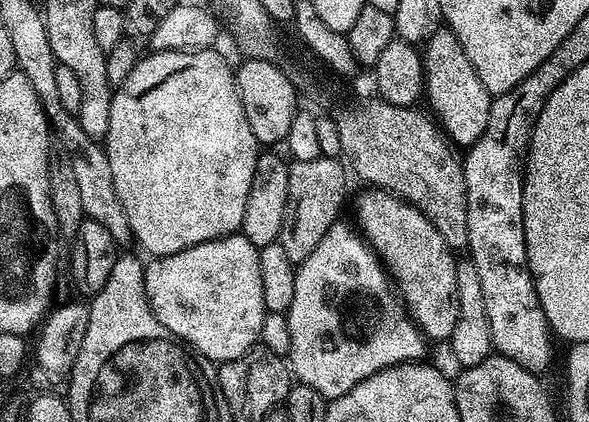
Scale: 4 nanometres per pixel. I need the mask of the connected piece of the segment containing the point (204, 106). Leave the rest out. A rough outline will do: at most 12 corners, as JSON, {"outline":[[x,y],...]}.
{"outline":[[219,50],[137,58],[106,150],[132,239],[237,234],[261,148]]}

